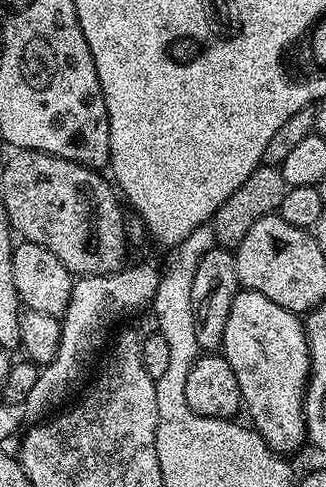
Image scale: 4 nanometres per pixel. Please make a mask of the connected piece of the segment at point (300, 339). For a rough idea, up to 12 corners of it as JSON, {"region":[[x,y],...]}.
{"region":[[239,289],[224,324],[245,413],[275,454],[307,441],[303,319]]}

